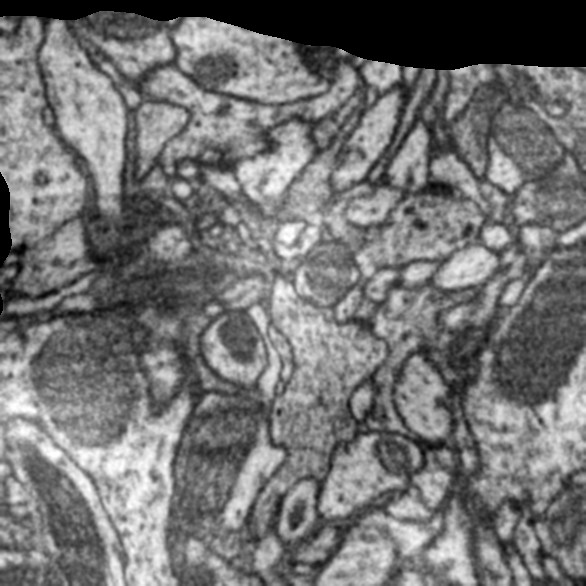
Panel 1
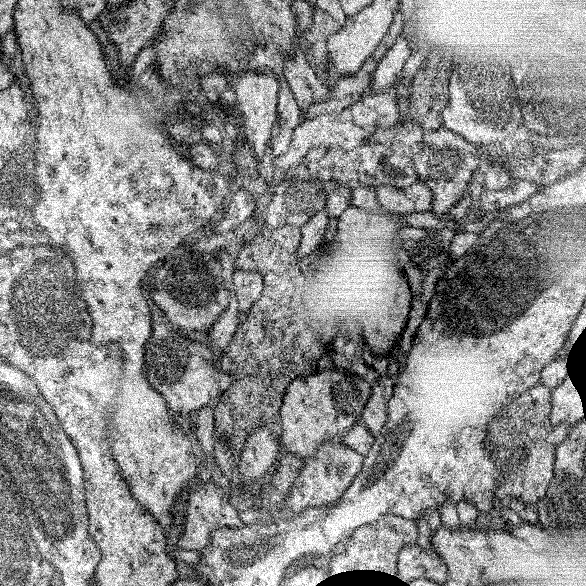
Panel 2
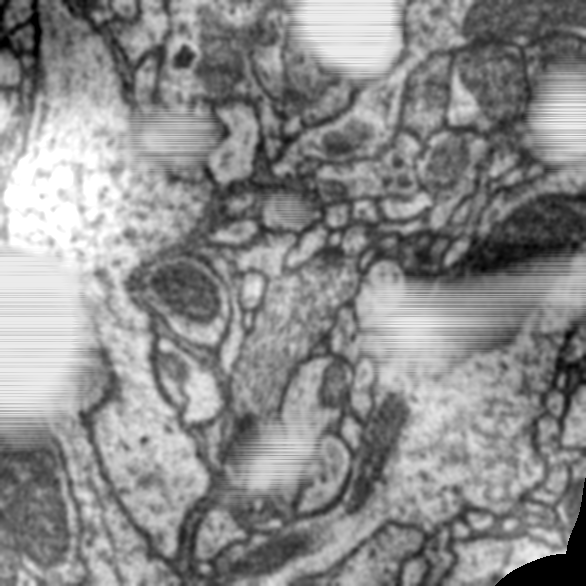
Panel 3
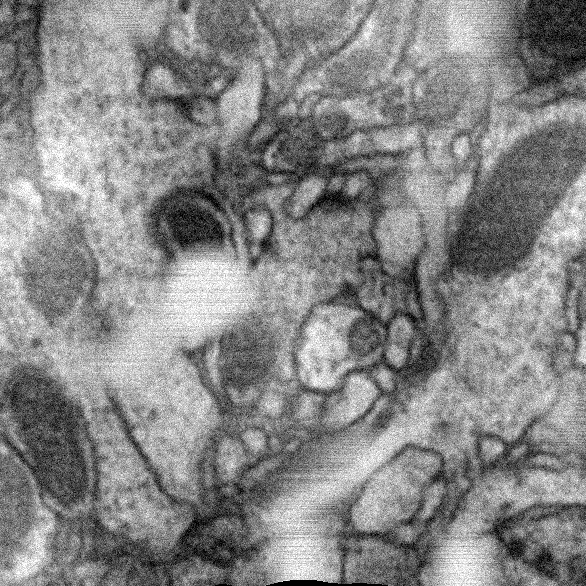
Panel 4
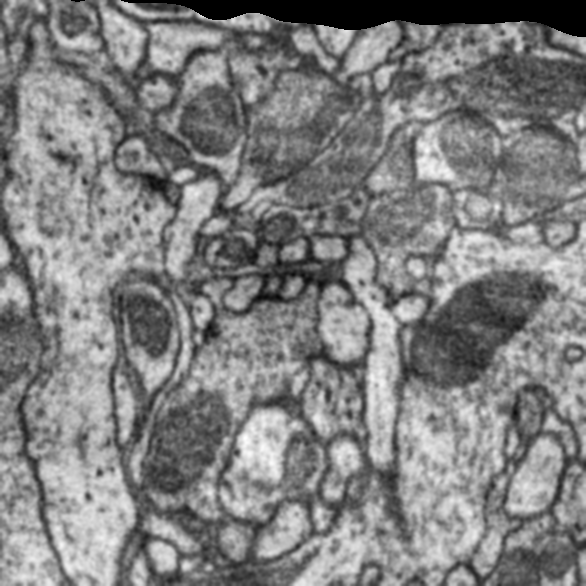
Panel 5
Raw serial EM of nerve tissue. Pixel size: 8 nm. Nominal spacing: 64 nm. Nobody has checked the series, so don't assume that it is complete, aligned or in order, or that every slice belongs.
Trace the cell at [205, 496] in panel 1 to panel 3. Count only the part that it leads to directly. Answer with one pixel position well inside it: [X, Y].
[191, 384]

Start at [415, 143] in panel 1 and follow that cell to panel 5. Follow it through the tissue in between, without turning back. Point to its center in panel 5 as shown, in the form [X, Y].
[382, 77]

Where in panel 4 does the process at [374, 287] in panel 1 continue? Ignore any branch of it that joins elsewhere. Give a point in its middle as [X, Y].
[331, 153]

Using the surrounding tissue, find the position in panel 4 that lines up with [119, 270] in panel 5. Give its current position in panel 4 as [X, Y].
[162, 195]

